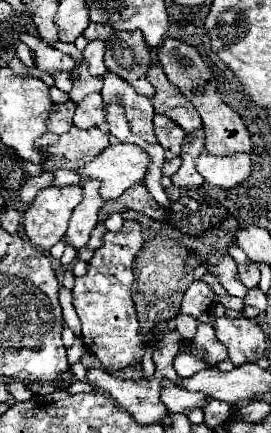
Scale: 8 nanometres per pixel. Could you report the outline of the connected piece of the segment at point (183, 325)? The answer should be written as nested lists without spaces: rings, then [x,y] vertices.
[[[182,313],[176,317],[176,331],[178,331],[186,341],[190,341],[190,339],[194,337],[196,327],[198,327],[198,321],[196,321],[194,317],[182,315]]]

